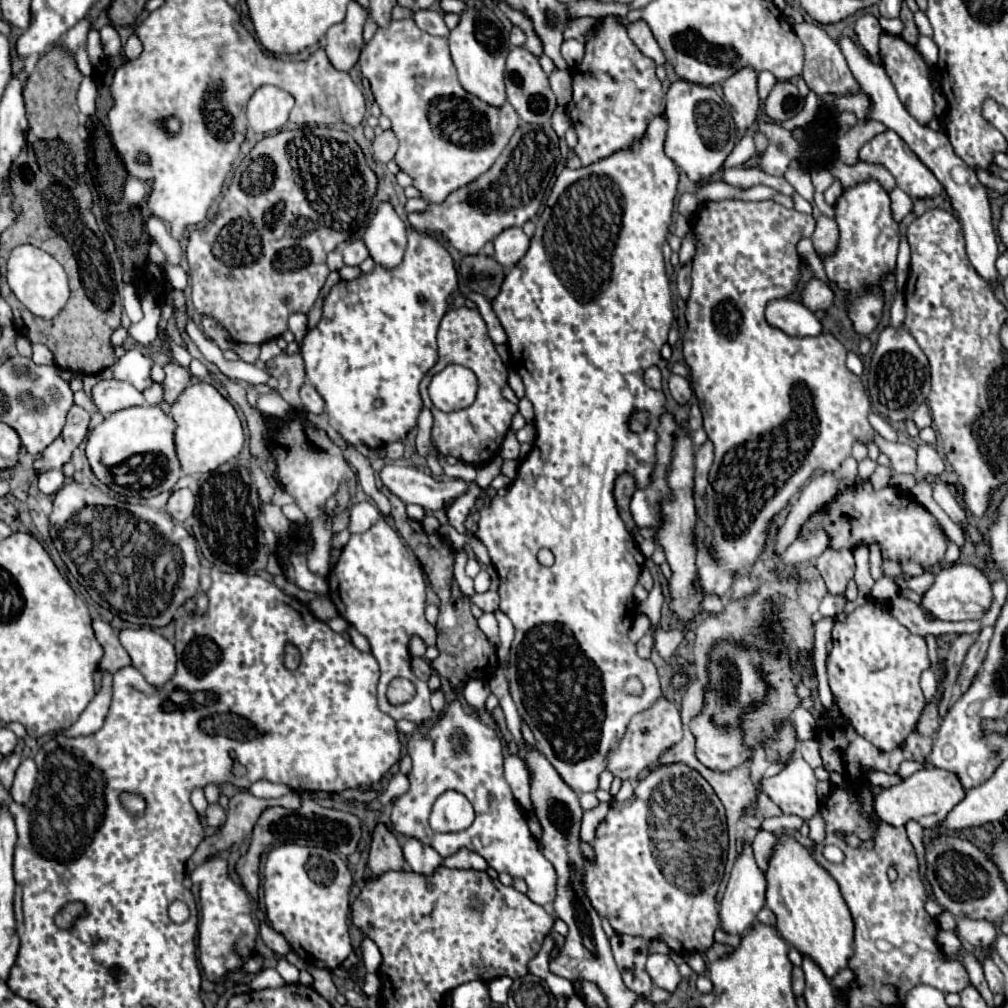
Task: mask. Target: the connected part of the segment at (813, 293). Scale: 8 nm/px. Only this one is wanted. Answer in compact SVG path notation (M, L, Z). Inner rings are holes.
M810 280L804 294L802 294L802 304L806 308L810 308L812 312L828 310L828 308L834 306L834 292L826 282Z

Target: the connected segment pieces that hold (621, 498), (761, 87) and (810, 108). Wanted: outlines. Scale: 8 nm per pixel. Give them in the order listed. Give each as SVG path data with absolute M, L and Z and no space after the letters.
M622 474L614 486L614 498L616 498L616 506L618 506L618 512L624 520L624 524L628 526L628 530L634 534L636 532L636 524L632 520L632 514L628 510L630 506L630 500L632 500L632 494L636 490L636 482L634 482L634 476L632 474Z
M764 70L764 72L758 74L758 94L760 94L760 100L764 100L770 94L770 90L774 88L774 84L776 84L776 78L768 70Z
M812 91L809 92L805 99L804 108L790 119L783 121L781 124L787 130L793 130L796 127L805 127L816 122L819 116L818 97Z

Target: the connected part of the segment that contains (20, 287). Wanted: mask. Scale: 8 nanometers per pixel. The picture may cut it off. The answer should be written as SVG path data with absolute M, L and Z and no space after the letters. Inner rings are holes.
M16 246L10 252L8 258L8 270L6 270L6 280L16 294L16 298L34 314L44 320L52 320L60 314L64 304L68 302L68 278L64 268L44 250L36 246Z

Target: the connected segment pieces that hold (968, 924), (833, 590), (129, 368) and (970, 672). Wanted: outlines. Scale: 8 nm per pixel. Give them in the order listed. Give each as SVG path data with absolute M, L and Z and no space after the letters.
M958 918L958 930L960 936L970 942L972 946L990 946L996 938L996 930L992 922L986 920L970 920L970 918Z
M826 548L816 560L816 568L820 570L830 594L844 594L848 580L854 578L854 556L850 550Z
M128 350L118 360L118 364L114 366L114 378L130 382L130 384L134 384L142 392L142 390L146 390L146 388L150 388L154 384L152 378L150 378L152 366L154 366L152 358L144 356L138 350Z
M986 626L980 630L980 636L978 640L972 644L972 648L968 650L964 662L962 662L962 668L960 668L960 674L958 674L958 684L960 684L960 692L966 692L970 688L970 684L974 682L982 662L984 662L984 656L986 656L986 650L988 650L988 644L990 644L990 638L992 638L992 632L994 628Z

